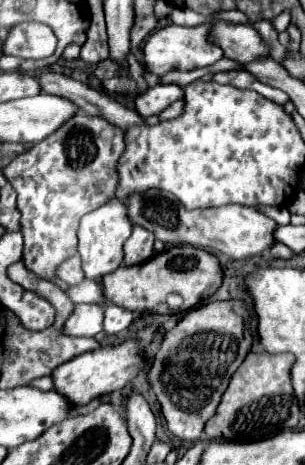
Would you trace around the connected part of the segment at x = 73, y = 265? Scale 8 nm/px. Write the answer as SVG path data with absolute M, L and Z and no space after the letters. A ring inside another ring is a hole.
M74 255L72 259L66 259L64 263L60 263L60 271L56 271L56 277L60 281L64 281L66 285L76 285L76 283L84 281L84 271L80 267L80 257Z

